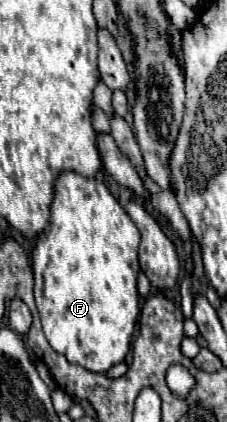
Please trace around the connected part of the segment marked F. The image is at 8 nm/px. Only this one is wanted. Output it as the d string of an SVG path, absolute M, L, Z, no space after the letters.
M77 172L59 174L55 182L55 198L51 204L49 232L45 240L37 242L31 262L35 276L35 304L41 316L43 332L51 348L55 352L63 352L71 364L103 374L125 360L135 322L139 318L137 246L139 232L135 230L135 224L103 182L85 178Z

